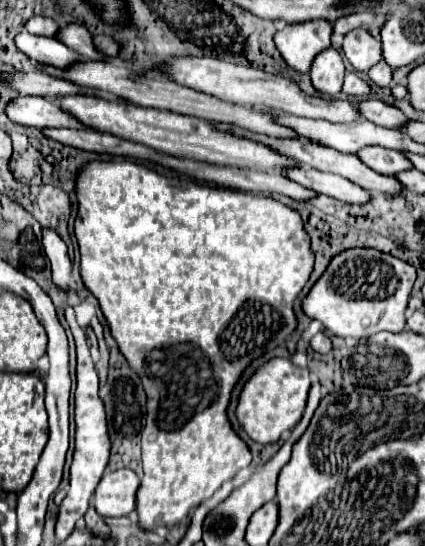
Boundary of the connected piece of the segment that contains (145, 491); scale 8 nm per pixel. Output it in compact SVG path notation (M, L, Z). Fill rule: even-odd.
M132 160L122 162L90 162L80 172L80 178L76 180L78 188L78 216L74 222L74 234L80 248L80 276L84 280L84 286L96 296L100 310L110 326L110 334L118 342L120 352L124 354L128 366L138 374L144 392L146 392L146 426L140 431L141 438L141 465L144 466L144 478L140 486L140 494L136 494L136 512L138 512L138 526L140 528L152 528L160 524L176 524L184 520L192 506L200 504L206 498L212 498L214 492L228 480L234 478L236 472L250 466L252 452L246 446L246 442L234 432L232 422L228 420L228 404L232 398L232 390L242 378L244 370L262 354L278 348L284 344L296 330L298 320L294 314L294 300L306 286L306 282L312 276L314 270L314 254L310 248L310 238L304 230L304 222L300 214L282 202L276 202L274 198L264 196L250 196L244 192L232 192L226 188L210 186L210 184L196 184L192 180L180 180L170 178L164 174L158 174L142 164L136 164ZM212 192L218 192L218 196L224 192L224 206L222 196L218 198L220 206L216 210L216 196Z

